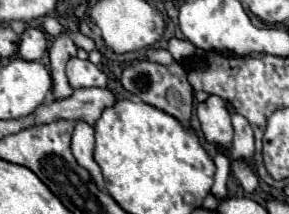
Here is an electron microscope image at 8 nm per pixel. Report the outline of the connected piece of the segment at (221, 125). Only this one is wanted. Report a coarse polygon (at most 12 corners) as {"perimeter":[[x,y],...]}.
{"perimeter":[[223,99],[197,105],[207,143],[223,151],[233,145],[231,117]]}

